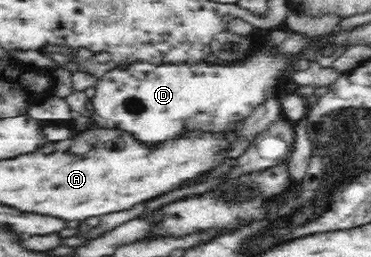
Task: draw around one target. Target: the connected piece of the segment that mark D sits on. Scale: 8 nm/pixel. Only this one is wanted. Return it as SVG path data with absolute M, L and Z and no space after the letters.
M272 28L268 31L265 41L255 43L252 54L242 62L228 63L228 65L206 63L155 65L140 61L112 69L94 85L95 95L90 100L93 110L102 119L108 119L108 123L114 123L114 127L134 133L144 143L160 143L166 139L174 139L178 137L178 133L190 129L210 130L232 127L234 121L248 117L258 103L270 97L280 77L285 76L286 61L293 59L286 53L304 53L306 47L309 48L315 43L310 37L288 28Z

